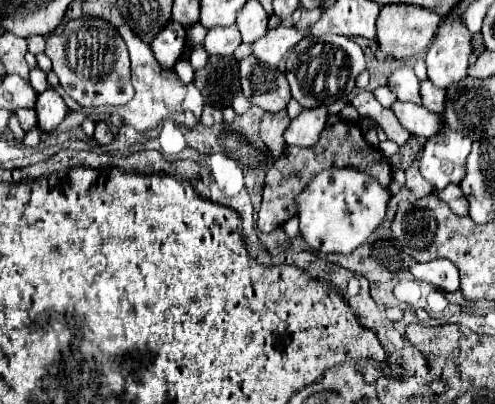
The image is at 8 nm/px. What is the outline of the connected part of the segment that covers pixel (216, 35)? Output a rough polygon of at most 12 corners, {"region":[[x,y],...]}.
{"region":[[210,28],[204,40],[208,54],[230,56],[240,46],[240,30]]}

